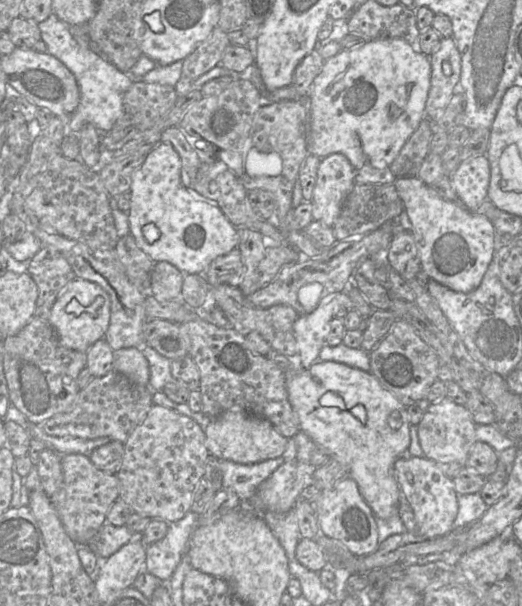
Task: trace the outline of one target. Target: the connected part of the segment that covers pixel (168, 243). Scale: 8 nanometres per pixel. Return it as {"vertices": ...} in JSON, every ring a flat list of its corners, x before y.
{"vertices":[[159,142,145,157,143,164,134,172,129,210,130,234,137,246,153,262,166,261,184,274,204,274,218,257,229,254,239,245,238,229,226,217,216,201,201,196,182,183,181,159,169,143]]}

